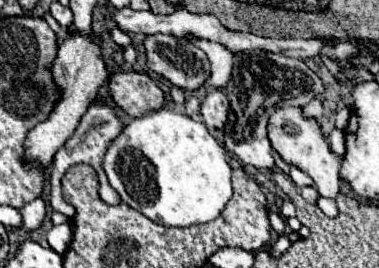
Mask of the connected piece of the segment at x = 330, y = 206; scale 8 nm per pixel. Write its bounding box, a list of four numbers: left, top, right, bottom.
[317,197,337,217]

